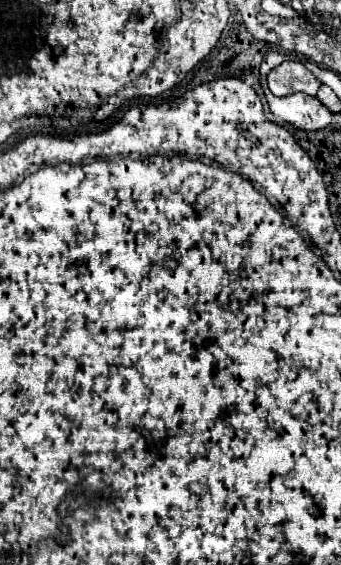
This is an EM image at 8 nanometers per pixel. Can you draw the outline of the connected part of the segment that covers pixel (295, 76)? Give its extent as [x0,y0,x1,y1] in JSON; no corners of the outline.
[268,61,320,95]

